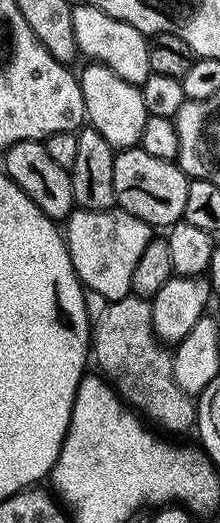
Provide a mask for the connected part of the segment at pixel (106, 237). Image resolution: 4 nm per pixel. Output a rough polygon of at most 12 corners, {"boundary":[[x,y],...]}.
{"boundary":[[76,208],[64,237],[80,283],[131,293],[154,230],[128,211]]}

